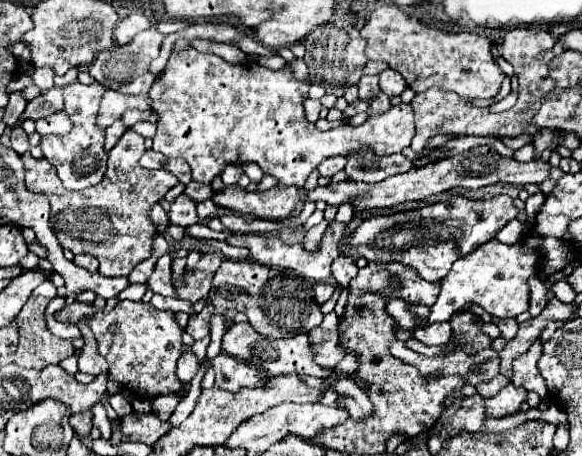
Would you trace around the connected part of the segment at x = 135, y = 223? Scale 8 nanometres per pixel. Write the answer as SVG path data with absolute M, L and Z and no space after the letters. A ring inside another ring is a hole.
M128 128L108 152L108 170L104 180L98 186L78 192L56 190L56 184L62 182L46 158L38 160L30 154L22 156L26 168L26 188L48 196L52 208L50 226L60 246L74 254L92 254L100 262L98 272L102 276L128 276L138 262L150 256L150 240L154 234L154 226L148 218L150 204L158 202L168 188L178 182L176 176L166 170L142 168L138 160L144 150L144 138Z

